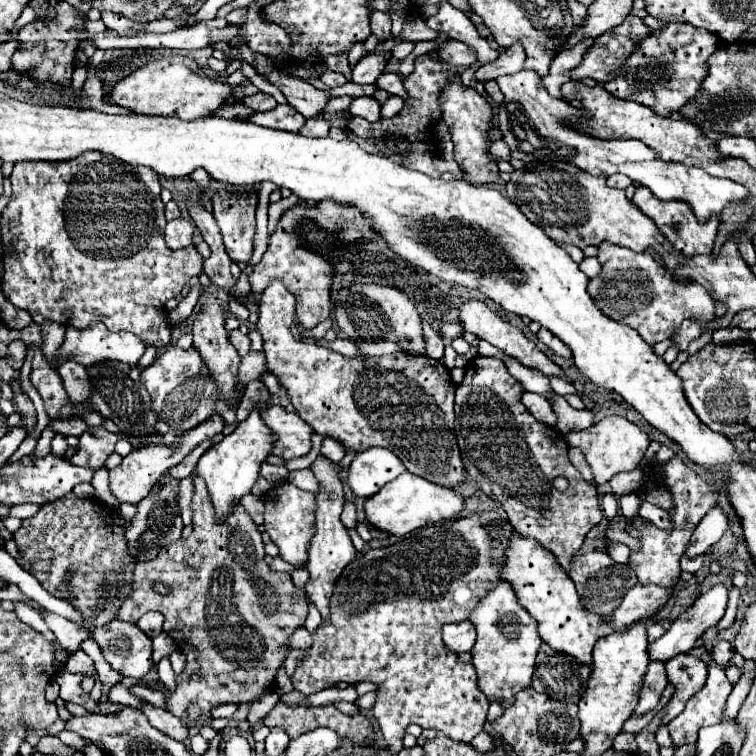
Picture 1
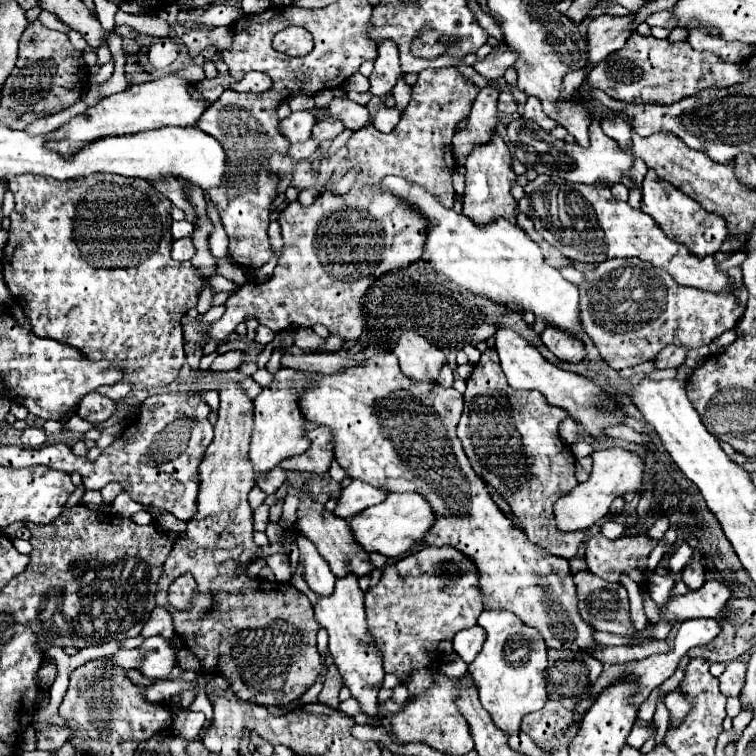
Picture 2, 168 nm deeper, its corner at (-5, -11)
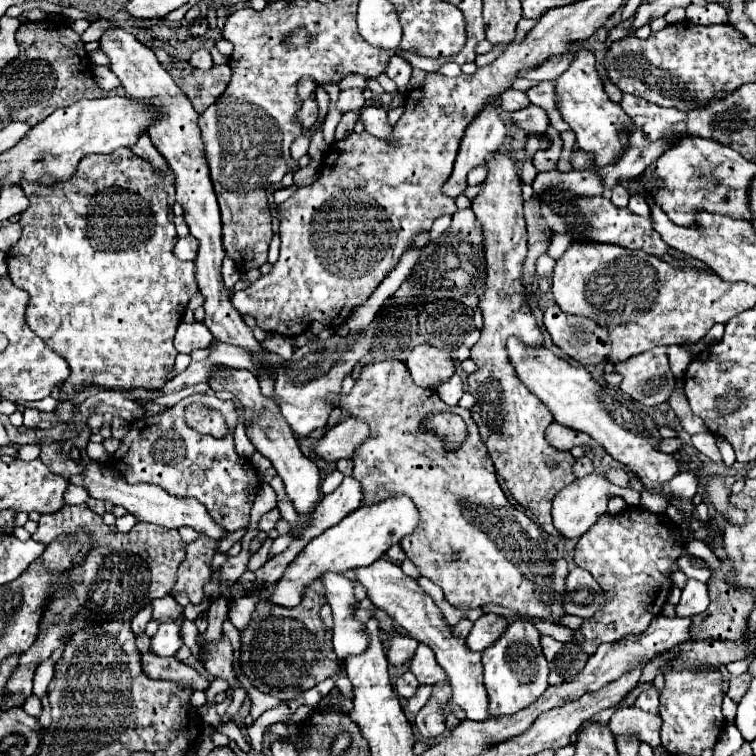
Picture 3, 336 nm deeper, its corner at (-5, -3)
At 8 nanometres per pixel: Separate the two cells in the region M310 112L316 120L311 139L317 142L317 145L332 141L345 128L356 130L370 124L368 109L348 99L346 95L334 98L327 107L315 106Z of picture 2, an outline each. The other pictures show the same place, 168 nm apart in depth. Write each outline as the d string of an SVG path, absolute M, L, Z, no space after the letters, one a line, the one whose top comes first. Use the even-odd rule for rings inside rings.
M346 95L334 98L327 107L316 107L310 110L316 122L331 118L341 122L347 129L356 130L370 124L370 115L364 105L355 103Z
M331 118L324 119L324 121L315 122L312 130L312 140L321 145L324 141L332 141L341 133L346 127L337 120Z

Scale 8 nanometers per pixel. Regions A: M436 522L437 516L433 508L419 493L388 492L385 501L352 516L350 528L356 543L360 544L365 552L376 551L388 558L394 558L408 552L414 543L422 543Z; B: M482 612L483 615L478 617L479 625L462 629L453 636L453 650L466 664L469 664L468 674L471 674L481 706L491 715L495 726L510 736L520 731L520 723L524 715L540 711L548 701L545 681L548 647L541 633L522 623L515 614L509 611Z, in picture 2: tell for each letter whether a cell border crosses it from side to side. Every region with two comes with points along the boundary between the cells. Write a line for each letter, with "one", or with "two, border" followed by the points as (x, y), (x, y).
A: one
B: two, border (479, 624), (484, 630), (485, 638), (481, 649), (469, 664)

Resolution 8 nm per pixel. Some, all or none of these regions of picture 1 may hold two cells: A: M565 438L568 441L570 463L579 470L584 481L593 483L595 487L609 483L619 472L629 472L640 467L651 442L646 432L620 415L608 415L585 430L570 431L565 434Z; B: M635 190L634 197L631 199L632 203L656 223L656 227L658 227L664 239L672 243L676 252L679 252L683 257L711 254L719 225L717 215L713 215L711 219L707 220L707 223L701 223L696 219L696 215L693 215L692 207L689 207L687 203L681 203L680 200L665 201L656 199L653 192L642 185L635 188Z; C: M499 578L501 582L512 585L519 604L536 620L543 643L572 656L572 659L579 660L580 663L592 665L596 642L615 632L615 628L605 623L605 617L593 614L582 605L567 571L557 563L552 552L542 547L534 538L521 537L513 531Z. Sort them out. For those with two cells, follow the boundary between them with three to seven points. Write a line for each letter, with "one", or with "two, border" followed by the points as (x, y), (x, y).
A: two, border (569, 447), (576, 447), (583, 454), (590, 469), (593, 482)
B: one
C: one

